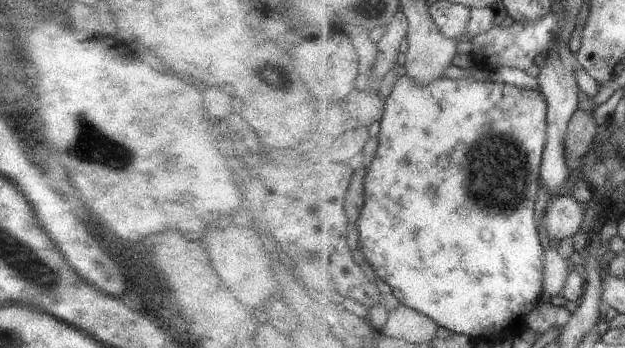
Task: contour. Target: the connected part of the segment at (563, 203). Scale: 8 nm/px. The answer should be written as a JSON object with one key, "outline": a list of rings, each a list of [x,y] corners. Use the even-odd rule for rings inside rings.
{"outline":[[[571,196],[552,198],[543,216],[543,226],[550,238],[572,238],[583,229],[587,209],[585,204]]]}

